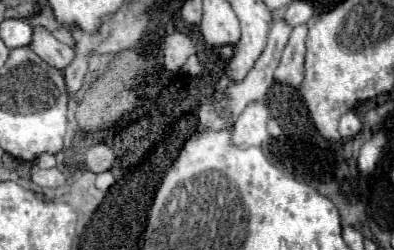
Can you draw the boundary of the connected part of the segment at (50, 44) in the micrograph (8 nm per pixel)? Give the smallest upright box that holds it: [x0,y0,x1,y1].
[29,26,75,70]

